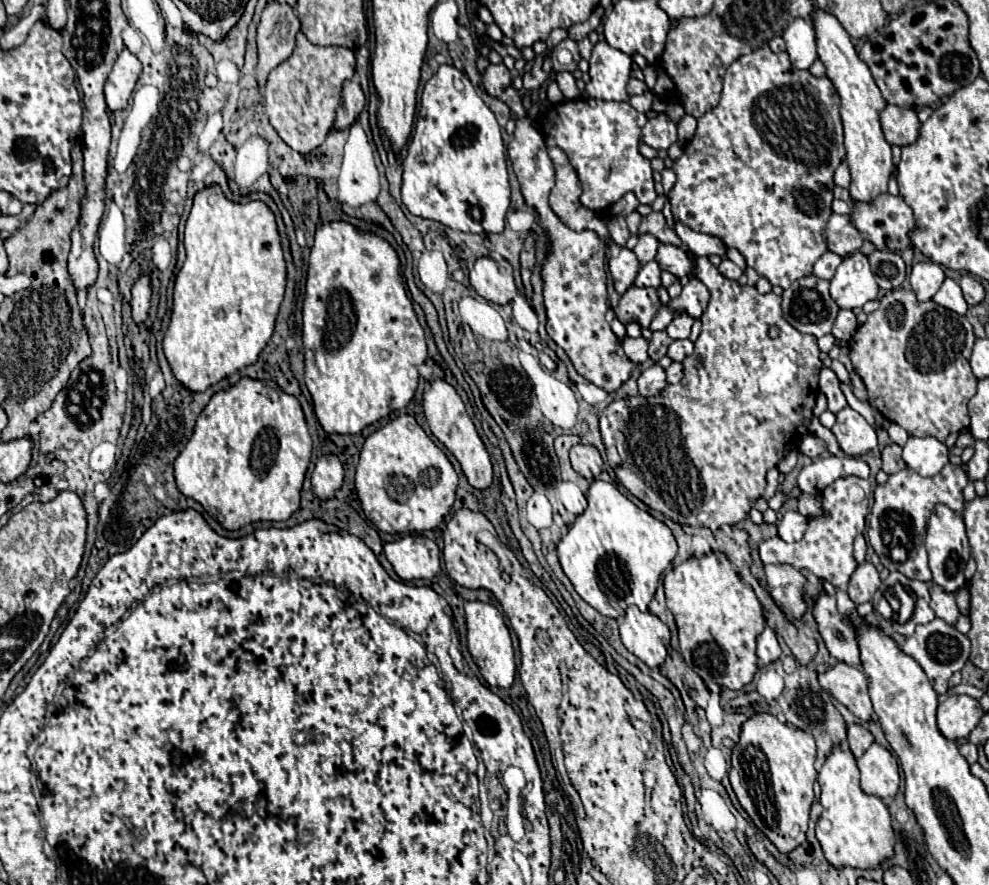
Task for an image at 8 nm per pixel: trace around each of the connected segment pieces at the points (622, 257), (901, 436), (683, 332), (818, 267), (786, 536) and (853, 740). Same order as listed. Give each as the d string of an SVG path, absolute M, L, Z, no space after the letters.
M621 248L617 258L609 258L609 270L613 276L615 290L619 294L623 294L629 286L633 286L637 274L639 274L639 268L641 268L641 264L639 264L635 252L629 248Z
M895 422L887 428L887 434L889 434L891 442L895 442L895 444L899 444L899 446L903 446L903 444L907 442L907 432L905 432L899 424L895 424Z
M679 312L679 316L675 316L675 320L671 320L671 324L665 328L665 332L669 334L671 340L683 340L683 338L689 338L689 332L691 332L691 316L687 316L685 312Z
M825 252L813 266L813 274L817 278L825 278L825 280L831 280L837 266L841 264L841 256L837 256L835 252Z
M785 512L777 522L777 530L785 542L797 542L807 530L807 518L799 512Z
M851 724L847 728L847 736L849 736L849 748L855 754L855 758L863 756L865 750L875 742L873 734L865 726L861 726L861 724Z

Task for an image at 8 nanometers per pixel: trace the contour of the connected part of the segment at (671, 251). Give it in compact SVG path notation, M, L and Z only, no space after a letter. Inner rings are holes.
M661 244L655 260L659 262L661 270L667 270L677 278L685 278L695 272L695 260L685 250L671 244Z

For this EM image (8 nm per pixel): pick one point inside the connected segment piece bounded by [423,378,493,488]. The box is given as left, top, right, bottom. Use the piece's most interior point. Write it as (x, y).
(445, 412)

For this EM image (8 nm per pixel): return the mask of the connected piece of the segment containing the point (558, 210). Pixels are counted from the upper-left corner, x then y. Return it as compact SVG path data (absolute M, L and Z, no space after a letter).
M549 148L549 158L555 168L555 186L549 194L549 206L551 210L559 216L559 220L569 226L571 230L593 230L597 232L605 242L611 244L613 250L619 250L619 246L613 242L607 224L599 214L587 210L581 206L579 196L581 196L581 184L579 178L569 164L565 152L561 148Z

